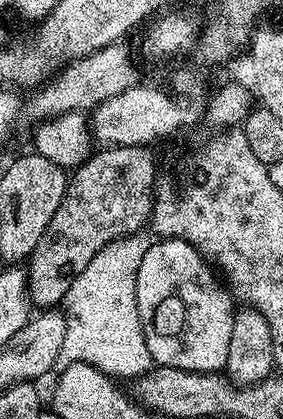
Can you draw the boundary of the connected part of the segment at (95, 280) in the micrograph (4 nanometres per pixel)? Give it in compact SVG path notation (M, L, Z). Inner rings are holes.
M144 234L110 242L74 278L74 286L64 295L62 305L66 313L66 338L62 342L61 365L86 362L113 378L135 378L152 369L154 361L146 346L136 297L138 266L142 266L149 243Z

